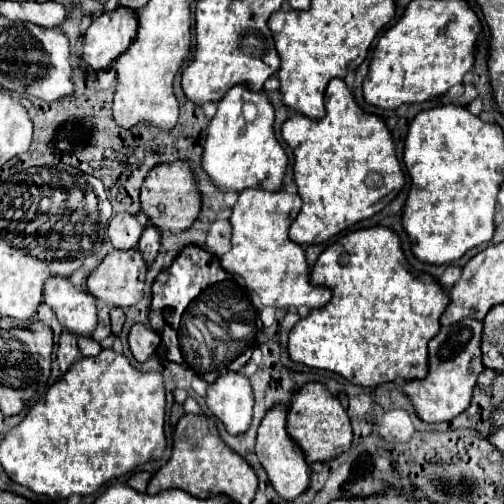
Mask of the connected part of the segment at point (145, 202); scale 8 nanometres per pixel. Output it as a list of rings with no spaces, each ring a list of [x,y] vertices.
[[[185,162],[161,164],[149,172],[141,186],[141,212],[149,218],[149,224],[173,234],[187,230],[197,220],[201,212],[201,196]]]

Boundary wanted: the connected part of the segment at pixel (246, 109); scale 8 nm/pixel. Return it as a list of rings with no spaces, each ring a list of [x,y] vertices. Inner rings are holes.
[[[235,86],[223,96],[223,100],[219,100],[217,114],[213,116],[205,132],[205,146],[201,156],[201,168],[207,172],[219,192],[243,192],[247,188],[259,188],[269,192],[281,190],[281,180],[287,170],[287,154],[275,138],[273,118],[273,106],[269,104],[267,94],[263,92],[251,92],[243,86]]]

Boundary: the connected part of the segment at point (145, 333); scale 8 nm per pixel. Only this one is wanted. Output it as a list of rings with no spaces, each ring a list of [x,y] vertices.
[[[135,324],[129,332],[129,350],[133,358],[141,364],[155,354],[159,344],[161,344],[161,336],[143,324]]]

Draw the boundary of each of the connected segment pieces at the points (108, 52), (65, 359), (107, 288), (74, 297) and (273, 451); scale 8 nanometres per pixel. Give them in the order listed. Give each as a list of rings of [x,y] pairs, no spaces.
[[[119,6],[113,12],[97,16],[87,34],[81,50],[85,68],[93,72],[107,70],[115,58],[119,58],[135,40],[137,18],[133,10]]]
[[[63,332],[59,338],[59,348],[57,348],[57,360],[59,360],[59,368],[61,372],[67,372],[69,366],[75,362],[77,358],[77,336],[71,336],[71,332]]]
[[[113,250],[109,252],[103,262],[89,274],[87,278],[87,290],[101,302],[105,302],[111,308],[127,308],[137,304],[143,298],[143,284],[145,284],[147,266],[143,256],[139,256],[137,250]]]
[[[53,276],[45,284],[43,300],[53,308],[63,328],[75,332],[77,336],[91,336],[97,326],[95,298],[71,284],[69,278]]]
[[[275,406],[271,408],[261,426],[259,426],[259,432],[257,432],[257,458],[261,462],[261,466],[265,468],[267,476],[269,476],[269,482],[271,486],[277,490],[277,494],[285,500],[295,500],[297,496],[301,496],[307,488],[309,488],[309,474],[311,474],[311,468],[309,464],[305,462],[305,456],[301,452],[301,448],[289,438],[287,430],[285,430],[285,424],[287,424],[287,412],[283,406]]]

